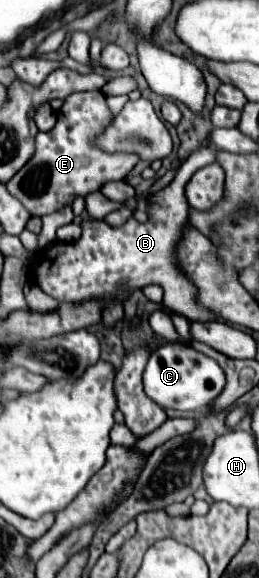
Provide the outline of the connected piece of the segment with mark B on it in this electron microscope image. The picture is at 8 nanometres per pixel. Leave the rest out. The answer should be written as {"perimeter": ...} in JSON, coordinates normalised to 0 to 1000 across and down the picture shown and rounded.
{"perimeter":[[[780,256],[695,284],[649,322],[571,339],[571,381],[533,384],[502,377],[479,391],[432,394],[402,381],[324,381],[317,408],[286,419],[208,419],[178,433],[147,433],[116,453],[116,481],[147,488],[154,502],[216,516],[224,522],[309,526],[340,519],[402,522],[394,561],[440,567],[448,557],[479,550],[479,519],[510,502],[541,502],[564,491],[618,491],[633,498],[633,526],[734,554],[803,557],[834,543],[757,526],[757,502],[734,495],[726,481],[695,471],[680,457],[680,426],[703,412],[703,388],[726,384],[726,346],[710,343],[710,322],[726,308],[795,284],[834,277],[834,256]]]}

